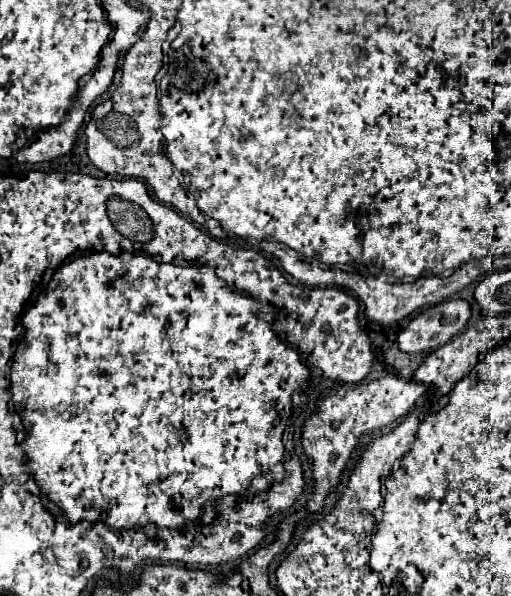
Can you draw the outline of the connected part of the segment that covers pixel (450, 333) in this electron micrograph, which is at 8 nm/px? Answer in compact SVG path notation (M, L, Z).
M449 299L449 301L443 301L439 305L433 305L429 309L425 309L423 313L419 313L415 319L411 319L411 323L399 333L399 349L405 351L405 353L427 353L427 351L433 351L441 345L445 345L451 337L459 335L467 321L471 317L471 307L465 299Z

